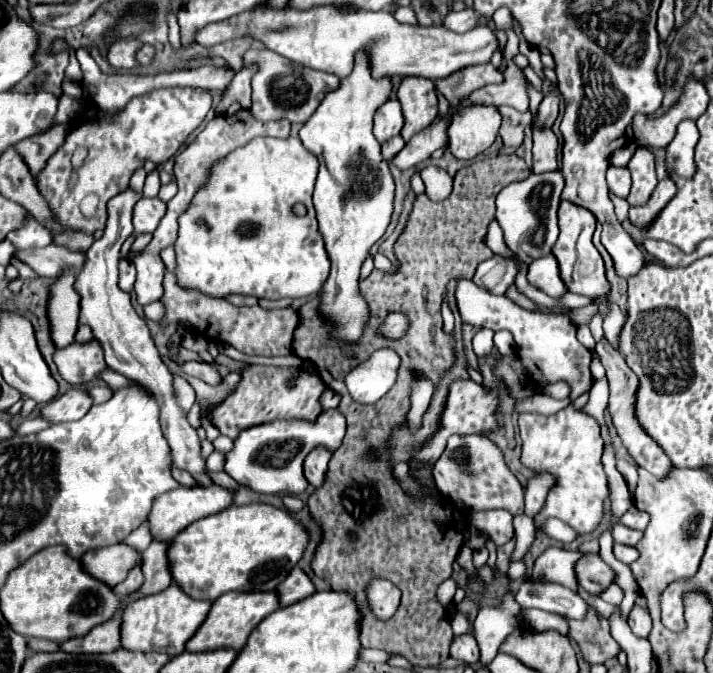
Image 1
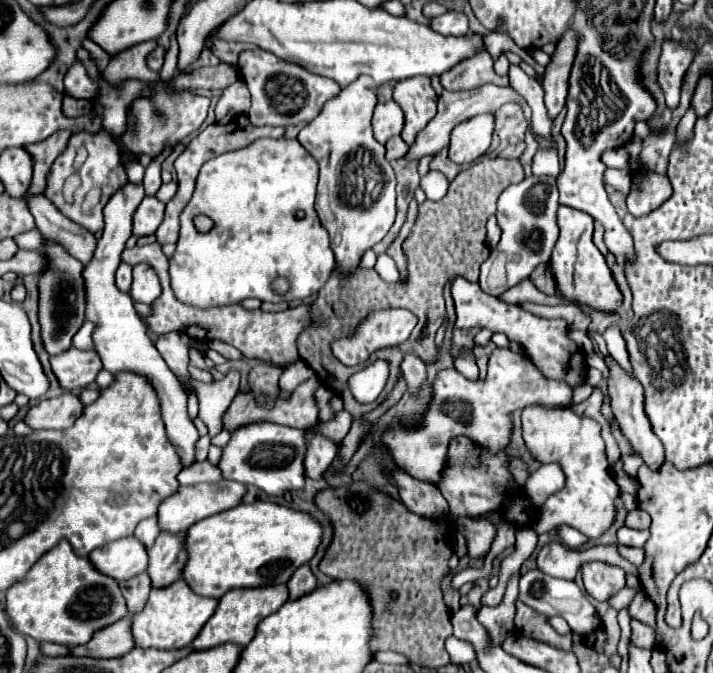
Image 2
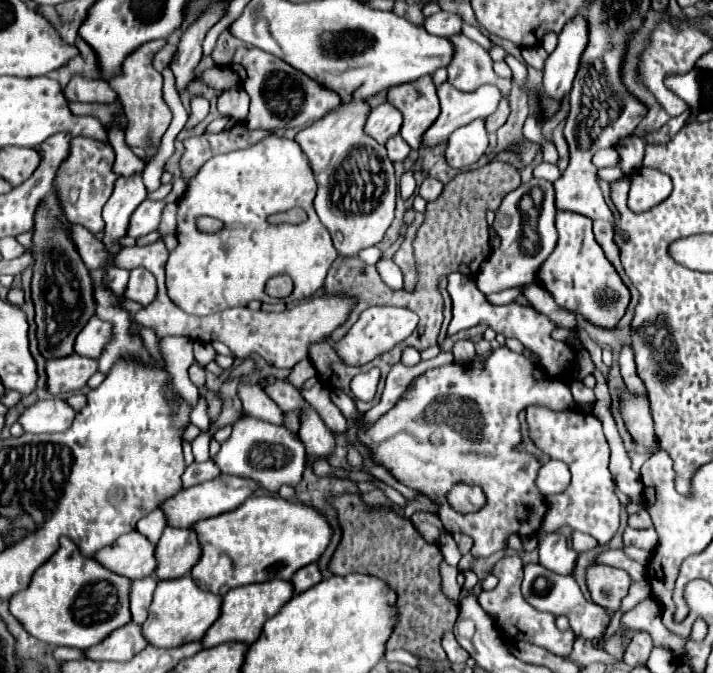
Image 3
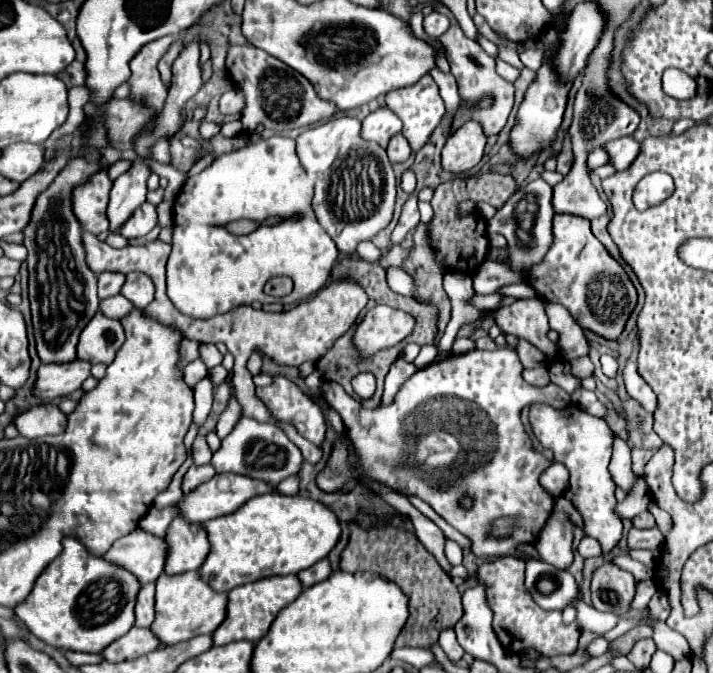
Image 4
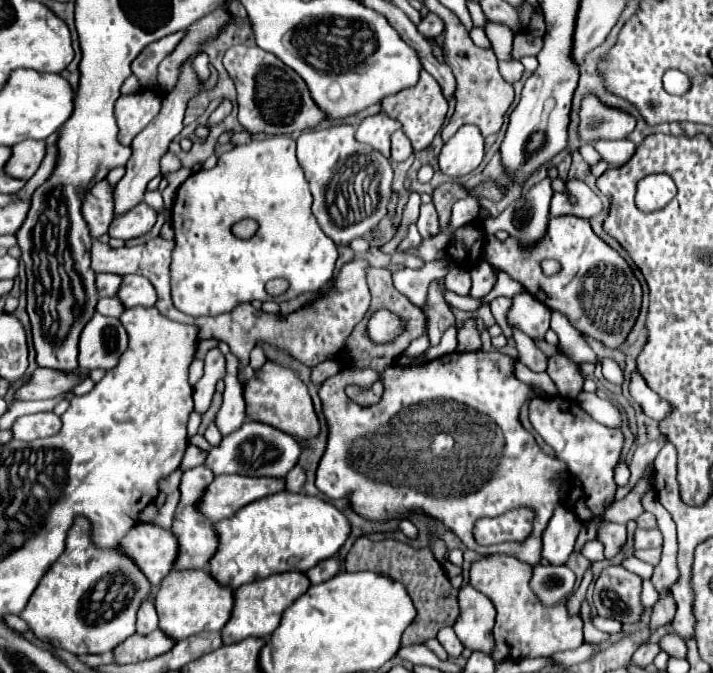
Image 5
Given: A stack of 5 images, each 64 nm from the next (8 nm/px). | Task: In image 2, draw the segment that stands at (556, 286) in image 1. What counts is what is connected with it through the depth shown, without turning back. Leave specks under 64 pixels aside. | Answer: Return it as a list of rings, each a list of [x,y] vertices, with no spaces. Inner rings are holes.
[[[540,264],[540,266],[536,268],[536,272],[530,276],[530,280],[532,280],[534,286],[540,288],[544,294],[554,294],[554,292],[556,292],[552,274],[548,272],[548,264]]]

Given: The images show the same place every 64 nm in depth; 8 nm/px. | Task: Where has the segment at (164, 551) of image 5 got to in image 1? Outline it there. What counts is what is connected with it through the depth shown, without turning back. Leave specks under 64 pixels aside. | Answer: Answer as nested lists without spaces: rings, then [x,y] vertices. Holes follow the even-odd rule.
[[[112,544],[86,552],[82,564],[94,578],[116,586],[126,580],[132,568],[142,566],[142,554],[128,544]]]

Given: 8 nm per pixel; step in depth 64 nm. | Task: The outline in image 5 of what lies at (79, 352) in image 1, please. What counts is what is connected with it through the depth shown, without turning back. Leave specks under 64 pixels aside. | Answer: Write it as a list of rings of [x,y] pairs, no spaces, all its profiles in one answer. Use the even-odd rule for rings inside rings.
[[[36,368],[30,376],[30,380],[26,380],[14,394],[14,400],[48,400],[48,398],[56,398],[68,390],[72,390],[76,384],[80,384],[88,372],[84,370],[76,370],[72,374],[62,374],[50,368]]]

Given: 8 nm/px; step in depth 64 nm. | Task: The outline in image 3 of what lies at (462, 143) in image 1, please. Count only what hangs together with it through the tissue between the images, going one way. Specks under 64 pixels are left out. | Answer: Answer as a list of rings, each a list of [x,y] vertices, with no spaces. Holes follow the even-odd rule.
[[[482,118],[452,132],[446,144],[446,162],[450,168],[462,170],[482,158],[488,148],[488,132]]]

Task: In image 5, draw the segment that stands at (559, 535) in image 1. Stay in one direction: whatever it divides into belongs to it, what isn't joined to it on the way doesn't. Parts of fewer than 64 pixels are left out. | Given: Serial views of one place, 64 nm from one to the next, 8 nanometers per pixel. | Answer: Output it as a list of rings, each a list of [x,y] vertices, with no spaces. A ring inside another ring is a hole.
[[[592,540],[588,542],[584,548],[582,548],[582,554],[590,560],[590,562],[598,562],[598,560],[604,560],[604,546],[598,540]]]

